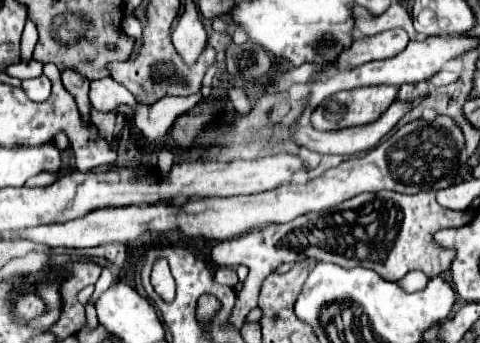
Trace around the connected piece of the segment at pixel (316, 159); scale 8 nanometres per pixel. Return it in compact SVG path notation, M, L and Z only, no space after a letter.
M303 147L299 150L299 156L305 163L307 171L315 169L321 161L321 155L319 153L313 153Z

